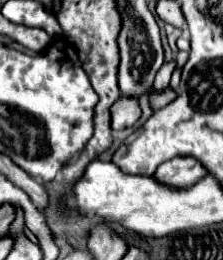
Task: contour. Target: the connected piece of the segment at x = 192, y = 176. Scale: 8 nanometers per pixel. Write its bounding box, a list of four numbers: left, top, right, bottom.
[155,156,207,188]

